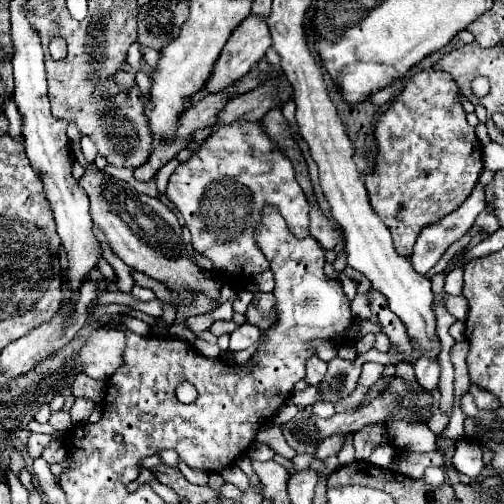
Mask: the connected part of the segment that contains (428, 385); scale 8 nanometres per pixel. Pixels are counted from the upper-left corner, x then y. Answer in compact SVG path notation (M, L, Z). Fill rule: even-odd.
M419 357L415 361L415 377L423 389L433 391L439 381L439 363L435 359Z

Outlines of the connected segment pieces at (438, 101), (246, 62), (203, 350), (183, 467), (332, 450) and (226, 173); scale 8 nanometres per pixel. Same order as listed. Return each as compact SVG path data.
M431 67L415 73L411 91L407 91L409 85L411 79L407 81L405 89L393 99L389 109L379 117L375 129L377 151L379 151L377 167L373 175L365 177L371 207L389 227L395 249L405 257L411 255L415 239L425 225L437 223L441 217L455 211L467 199L483 169L481 143L475 137L475 129L467 123L467 115L457 99L457 83L451 79L451 75Z
M249 15L235 31L233 35L229 37L229 43L223 47L217 63L215 63L215 69L213 69L213 75L211 79L207 81L205 85L205 91L221 91L223 87L229 87L233 81L241 79L243 75L247 75L251 71L251 67L255 67L259 63L259 59L265 57L267 49L271 47L271 31L269 31L269 23L267 23L267 17L261 17L261 15Z
M199 337L193 341L193 347L205 357L219 357L219 353L221 353L221 349L217 345L211 345L211 343L207 343L207 341L199 339Z
M180 459L178 469L190 483L193 483L195 485L206 485L208 483L208 473L199 471L197 469L191 469Z
M337 434L322 441L317 448L315 457L320 460L325 460L328 457L337 455L344 443L345 436L346 434Z
M259 121L219 127L203 147L177 167L167 185L167 197L175 203L191 231L193 249L211 259L213 271L229 281L249 279L269 271L269 261L255 241L263 207L275 207L287 221L289 231L303 239L309 235L309 201L295 179L291 161L275 151Z

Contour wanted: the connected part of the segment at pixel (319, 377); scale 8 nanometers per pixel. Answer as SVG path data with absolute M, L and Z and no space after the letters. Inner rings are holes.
M313 355L307 361L307 383L309 385L319 385L323 381L325 373L327 373L327 363L323 363L317 355Z

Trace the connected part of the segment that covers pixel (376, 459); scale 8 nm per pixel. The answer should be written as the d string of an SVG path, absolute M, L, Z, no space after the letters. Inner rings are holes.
M381 445L381 447L377 447L377 449L373 451L371 463L373 463L373 465L379 465L379 467L383 467L383 469L387 469L395 455L397 455L397 451L395 451L391 445Z

